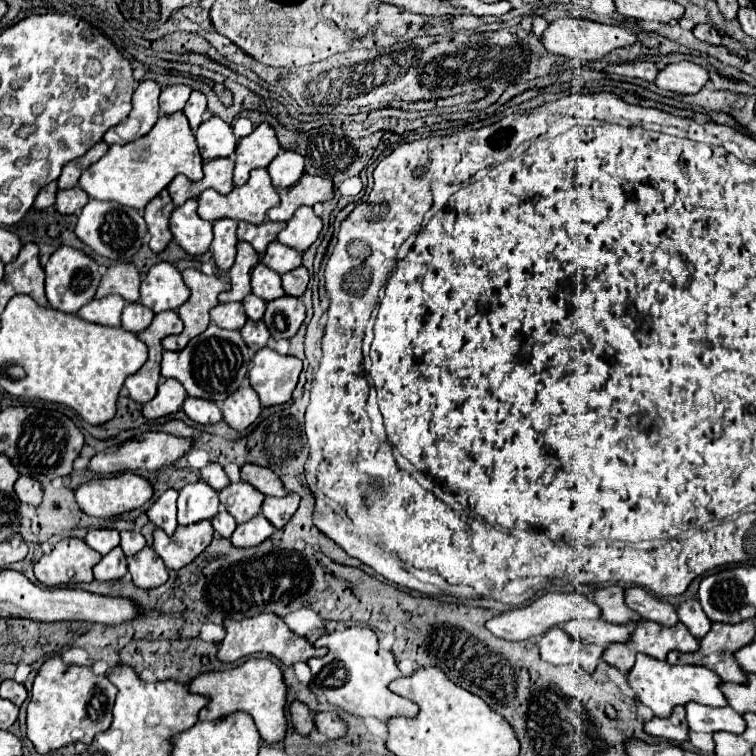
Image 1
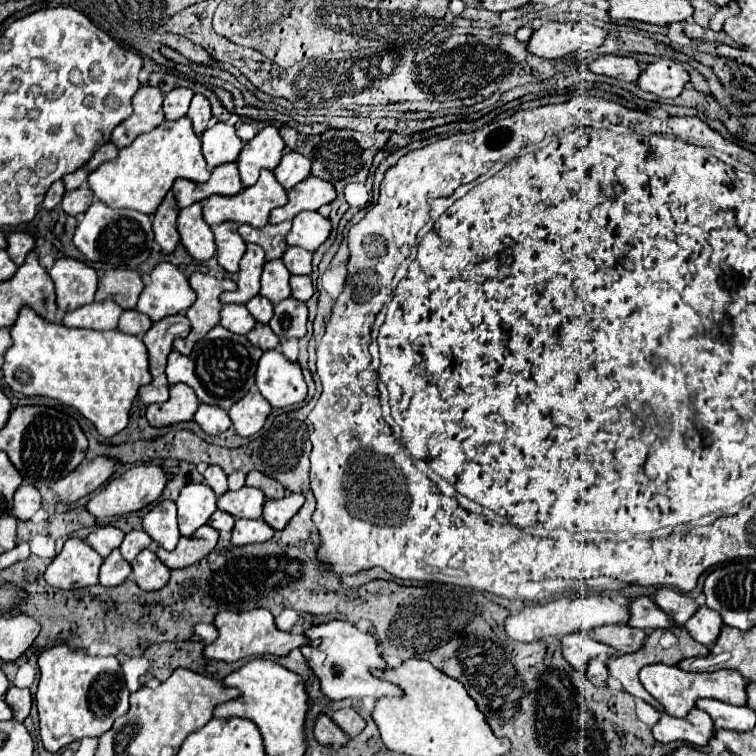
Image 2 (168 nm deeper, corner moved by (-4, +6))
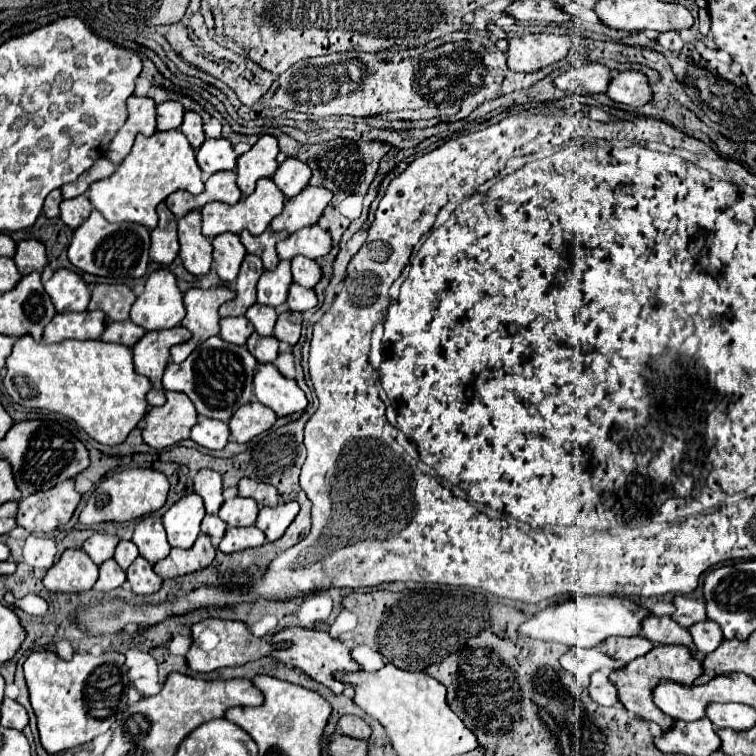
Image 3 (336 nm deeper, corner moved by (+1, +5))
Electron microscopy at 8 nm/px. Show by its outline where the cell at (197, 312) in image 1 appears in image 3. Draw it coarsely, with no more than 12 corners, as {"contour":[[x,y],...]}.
{"contour":[[228,287],[190,289],[182,327],[188,343],[172,347],[182,363],[200,343],[218,335],[218,307],[236,293]]}

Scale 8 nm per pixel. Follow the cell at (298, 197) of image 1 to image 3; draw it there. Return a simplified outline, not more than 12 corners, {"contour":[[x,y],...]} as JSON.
{"contour":[[308,185],[286,201],[270,231],[296,233],[316,225],[332,191]]}

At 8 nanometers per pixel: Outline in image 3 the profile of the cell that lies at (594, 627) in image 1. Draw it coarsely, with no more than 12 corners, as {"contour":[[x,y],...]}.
{"contour":[[642,635],[616,637],[602,651],[626,665],[654,649]]}

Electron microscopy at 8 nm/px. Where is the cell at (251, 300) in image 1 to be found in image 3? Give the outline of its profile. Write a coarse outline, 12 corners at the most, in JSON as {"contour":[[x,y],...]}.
{"contour":[[254,303],[246,317],[258,335],[272,335],[276,311]]}

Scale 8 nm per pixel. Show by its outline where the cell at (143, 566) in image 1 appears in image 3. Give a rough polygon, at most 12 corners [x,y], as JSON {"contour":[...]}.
{"contour":[[144,557],[126,575],[138,595],[156,593],[162,579]]}

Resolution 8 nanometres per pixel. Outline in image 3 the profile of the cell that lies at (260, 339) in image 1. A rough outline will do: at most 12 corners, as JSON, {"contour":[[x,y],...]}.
{"contour":[[252,333],[246,347],[258,363],[278,357],[278,341]]}

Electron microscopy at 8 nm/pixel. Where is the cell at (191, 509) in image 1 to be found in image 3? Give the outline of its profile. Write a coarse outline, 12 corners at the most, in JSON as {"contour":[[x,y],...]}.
{"contour":[[190,493],[162,523],[172,547],[190,549],[200,535],[204,503]]}

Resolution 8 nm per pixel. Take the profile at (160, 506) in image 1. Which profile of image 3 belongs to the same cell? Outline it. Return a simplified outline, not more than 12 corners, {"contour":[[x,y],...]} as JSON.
{"contour":[[142,517],[132,543],[152,565],[170,553],[160,517]]}

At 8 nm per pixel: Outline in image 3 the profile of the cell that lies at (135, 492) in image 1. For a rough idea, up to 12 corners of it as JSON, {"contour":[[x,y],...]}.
{"contour":[[126,469],[96,485],[80,523],[126,523],[158,511],[170,483]]}

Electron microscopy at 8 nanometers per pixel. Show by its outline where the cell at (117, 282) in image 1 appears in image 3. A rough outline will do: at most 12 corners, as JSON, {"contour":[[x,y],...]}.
{"contour":[[100,283],[88,311],[128,319],[136,295],[126,285]]}

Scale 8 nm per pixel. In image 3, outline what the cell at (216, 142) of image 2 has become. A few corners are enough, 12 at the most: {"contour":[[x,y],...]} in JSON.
{"contour":[[208,139],[196,151],[204,177],[232,171],[238,155],[230,141]]}

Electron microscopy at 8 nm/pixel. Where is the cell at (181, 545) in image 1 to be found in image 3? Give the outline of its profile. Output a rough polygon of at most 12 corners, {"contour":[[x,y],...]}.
{"contour":[[200,535],[188,551],[172,549],[154,565],[162,579],[208,567],[216,549]]}

